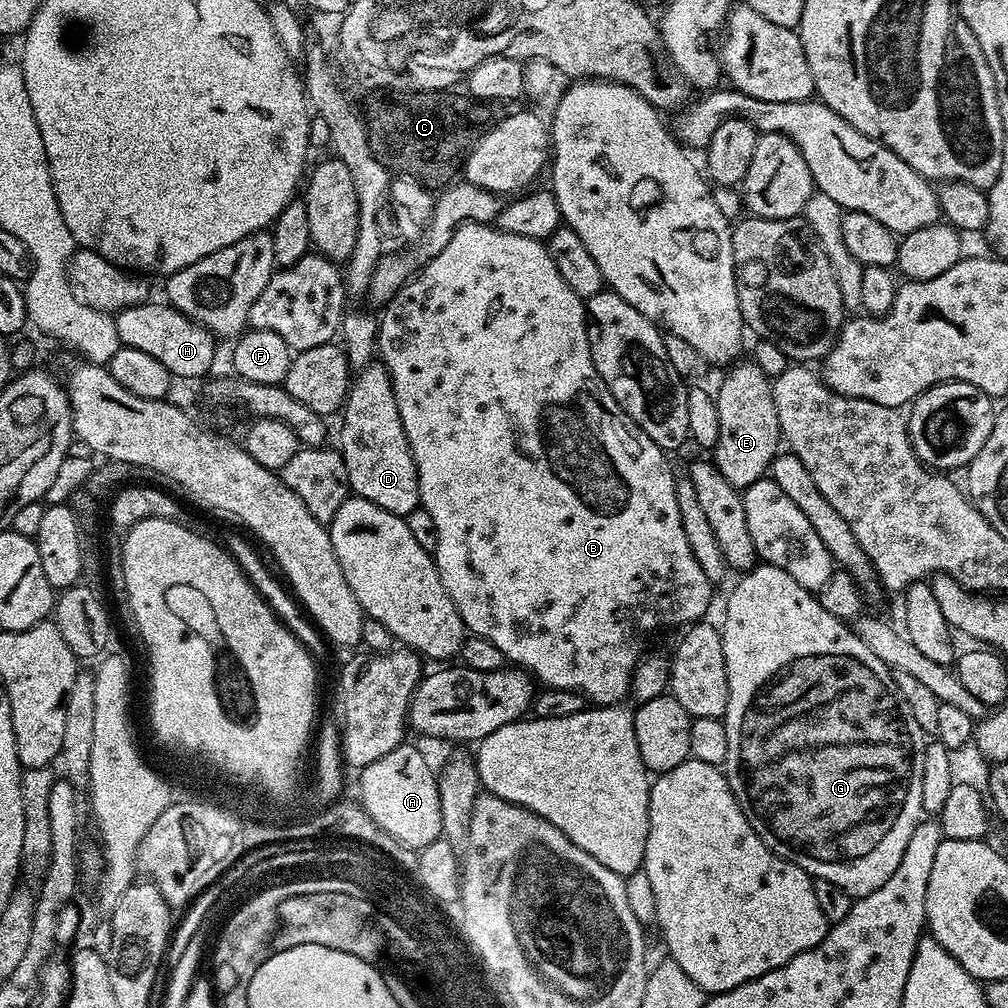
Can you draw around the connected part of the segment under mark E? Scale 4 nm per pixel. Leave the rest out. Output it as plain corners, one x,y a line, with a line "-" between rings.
750,358
733,363
727,372
728,377
714,392
718,406
718,442
710,456
716,468
722,470
722,478
730,486
743,490
765,479
772,461
781,451
782,437
770,377

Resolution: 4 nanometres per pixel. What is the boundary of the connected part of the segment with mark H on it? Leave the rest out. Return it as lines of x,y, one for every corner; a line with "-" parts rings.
145,302
132,305
115,313
116,329
121,345
143,350
146,354
158,358
173,378
180,376
184,380
196,380
199,376
207,377
212,363
216,360
217,337
213,336
203,324
196,323
186,314
172,307
167,302
152,304

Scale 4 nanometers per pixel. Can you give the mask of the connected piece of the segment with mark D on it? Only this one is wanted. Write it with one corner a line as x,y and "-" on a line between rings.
383,363
367,364
351,377
348,397
342,407
343,414
344,425
340,428
338,448
346,462
349,489
364,500
374,502
374,506
382,506
382,510
390,510
390,514
395,516
408,516
414,509
421,507
416,463
408,445
406,430
402,430
402,414
398,414
398,402
394,398
392,379

